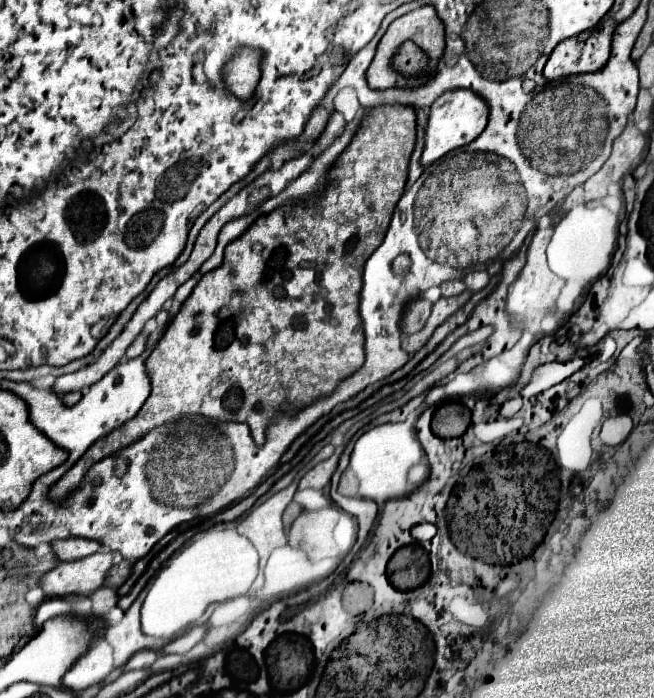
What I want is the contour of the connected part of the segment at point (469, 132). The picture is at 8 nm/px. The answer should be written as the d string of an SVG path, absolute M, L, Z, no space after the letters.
M453 90L453 92L441 94L433 102L431 112L429 112L429 122L427 122L427 130L425 130L425 146L423 146L423 154L421 154L421 166L427 168L429 164L439 160L447 152L467 146L483 132L485 126L487 126L487 104L483 102L483 98L479 98L477 94L471 94L471 90Z

